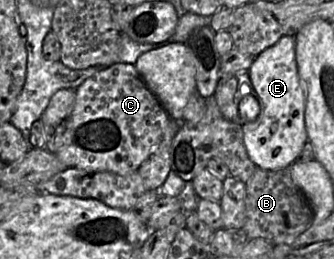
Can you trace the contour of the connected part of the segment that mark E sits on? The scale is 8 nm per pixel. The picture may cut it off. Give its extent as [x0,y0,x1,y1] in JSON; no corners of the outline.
[243,35,308,170]

